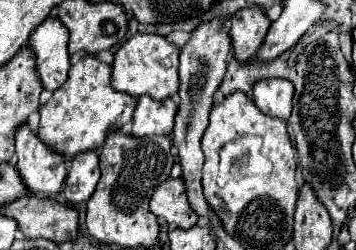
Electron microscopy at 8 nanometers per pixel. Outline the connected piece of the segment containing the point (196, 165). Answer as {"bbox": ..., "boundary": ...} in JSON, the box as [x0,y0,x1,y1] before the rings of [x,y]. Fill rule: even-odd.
{"bbox":[174,18,232,218],"boundary":[[[214,18],[210,22],[198,24],[192,30],[192,38],[186,42],[186,46],[180,52],[180,104],[178,104],[178,114],[176,114],[176,126],[174,126],[174,146],[178,148],[178,158],[182,166],[182,180],[186,184],[186,194],[188,202],[194,208],[198,216],[210,218],[214,212],[212,206],[208,206],[208,200],[204,198],[202,192],[202,164],[204,164],[204,152],[200,148],[200,138],[208,126],[208,114],[214,104],[214,92],[222,84],[222,76],[228,66],[228,54],[232,50],[232,40],[230,34],[224,32],[224,22],[226,18]]]}

